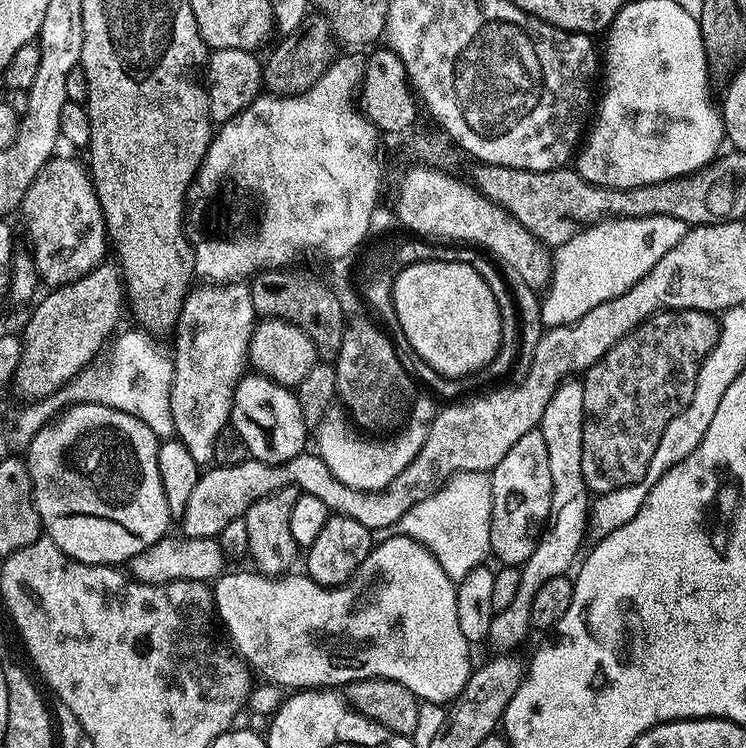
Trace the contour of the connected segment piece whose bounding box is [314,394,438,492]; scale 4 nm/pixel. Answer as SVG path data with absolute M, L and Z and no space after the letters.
M420 394L413 399L412 414L402 431L396 434L401 436L393 435L391 438L373 438L365 434L357 429L343 407L330 406L324 411L322 422L314 429L315 451L322 462L330 466L330 474L334 474L338 482L346 482L346 486L354 486L354 490L383 492L385 488L392 486L398 474L402 474L402 470L406 470L410 462L414 462L418 450L422 450L422 442L426 442L426 434L438 411L438 404L435 404L437 401L431 395L428 396Z

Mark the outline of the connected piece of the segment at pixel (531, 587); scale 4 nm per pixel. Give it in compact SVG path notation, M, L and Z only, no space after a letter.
M568 378L557 385L546 412L540 419L540 433L546 442L546 458L550 462L550 482L552 483L552 515L540 535L534 554L520 568L518 595L506 610L497 612L490 628L490 644L496 650L516 650L527 638L532 628L530 602L542 587L542 582L565 575L572 563L577 563L581 555L580 547L586 544L588 534L588 513L590 493L582 478L582 430L584 429L584 407L582 394L584 385L579 379Z

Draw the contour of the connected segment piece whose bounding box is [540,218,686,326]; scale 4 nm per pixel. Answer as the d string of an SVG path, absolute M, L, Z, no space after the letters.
M657 218L654 220L604 220L600 224L591 224L588 228L581 228L580 233L574 238L570 238L566 243L559 245L555 249L552 257L552 278L548 282L548 287L543 293L544 301L540 304L540 320L544 326L555 326L557 324L573 324L578 318L582 318L582 314L586 314L590 310L594 310L594 306L602 306L602 302L610 302L614 298L618 298L626 290L630 290L630 286L638 283L664 255L672 249L684 236L686 226L681 220L670 220L667 218Z

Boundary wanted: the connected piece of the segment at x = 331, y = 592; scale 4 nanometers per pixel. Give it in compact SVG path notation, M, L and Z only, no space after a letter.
M392 535L389 540L384 540L381 544L379 541L366 558L366 562L362 562L359 570L346 583L339 584L337 588L322 586L311 580L306 574L266 576L256 570L251 570L252 572L225 571L224 575L214 584L214 612L219 623L220 620L224 623L224 628L228 631L229 638L232 639L230 644L235 655L239 656L261 681L275 684L283 690L307 690L310 688L336 690L359 680L393 680L402 682L402 686L406 686L406 690L410 690L421 702L428 701L444 706L455 701L463 692L468 679L471 678L474 667L473 649L469 645L466 634L462 634L462 626L458 626L457 585L448 577L446 570L442 570L440 563L432 557L432 552L427 546L418 543L417 540L412 540L409 536Z

